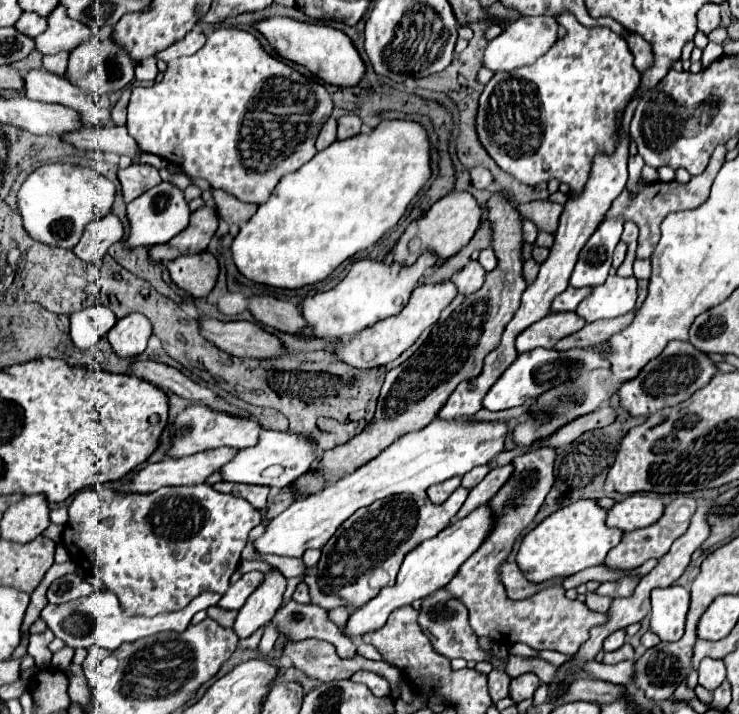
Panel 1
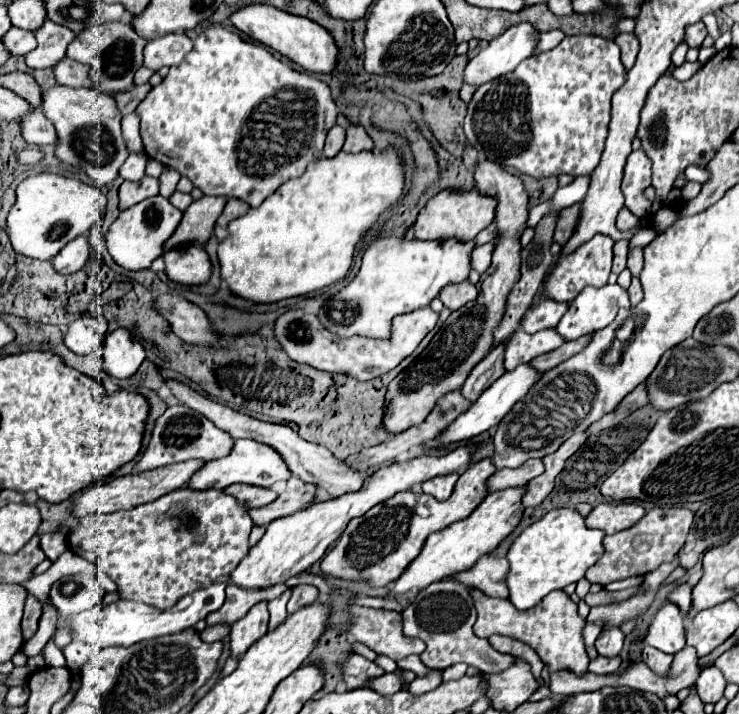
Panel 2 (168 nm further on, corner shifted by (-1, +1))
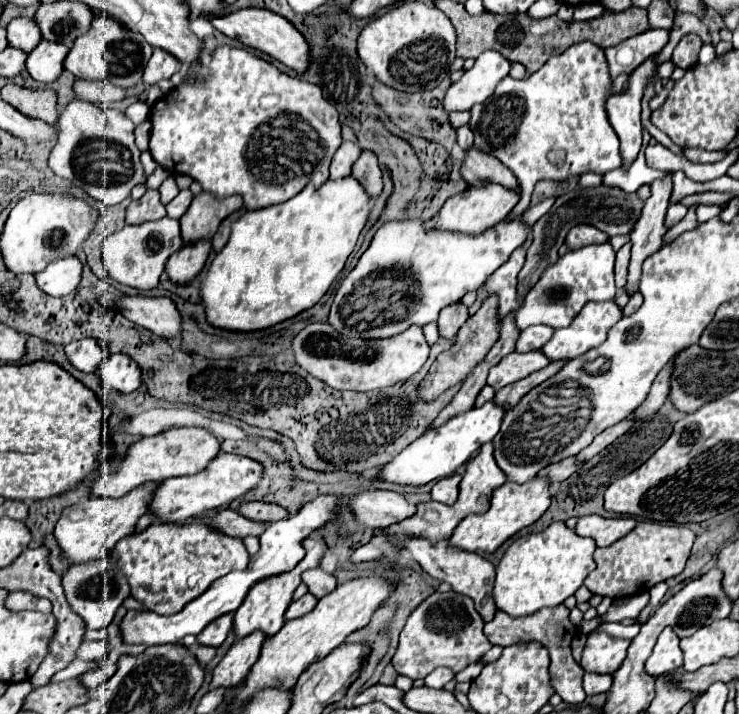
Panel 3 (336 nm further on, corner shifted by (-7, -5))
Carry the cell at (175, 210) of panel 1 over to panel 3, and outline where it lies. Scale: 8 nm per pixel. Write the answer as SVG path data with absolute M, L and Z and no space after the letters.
M162 217L156 221L146 221L140 225L126 225L122 231L116 231L104 241L102 257L106 271L112 279L122 285L130 285L136 289L154 289L164 271L168 257L182 247L180 225L176 219Z

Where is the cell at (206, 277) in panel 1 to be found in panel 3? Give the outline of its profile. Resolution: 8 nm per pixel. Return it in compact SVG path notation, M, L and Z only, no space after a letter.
M198 241L194 245L186 245L180 251L176 251L174 255L170 255L170 259L166 263L166 273L168 273L170 281L174 281L178 285L186 285L186 283L194 281L200 275L200 271L204 269L210 249L212 247L208 241Z

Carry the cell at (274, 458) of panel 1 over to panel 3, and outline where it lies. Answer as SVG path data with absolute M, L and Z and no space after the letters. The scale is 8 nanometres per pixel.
M220 453L218 459L214 459L214 463L208 467L208 471L202 471L198 475L170 477L162 481L150 503L150 511L154 511L156 517L162 521L190 519L206 513L208 509L224 507L234 499L246 495L262 481L262 477L264 477L264 465L260 461L232 453Z

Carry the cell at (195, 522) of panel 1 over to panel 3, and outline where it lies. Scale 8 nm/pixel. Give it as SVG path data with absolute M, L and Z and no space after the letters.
M200 519L186 525L154 521L144 531L120 539L109 557L126 577L130 595L158 615L178 613L186 603L202 595L212 581L250 563L250 553L242 539L214 531L214 527L200 523Z

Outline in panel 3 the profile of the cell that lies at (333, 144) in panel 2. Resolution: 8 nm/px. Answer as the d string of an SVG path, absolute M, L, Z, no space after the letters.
M342 141L342 145L338 147L338 151L334 153L332 165L330 165L330 179L340 179L350 175L350 167L354 163L354 159L358 159L360 155L360 147L352 141Z

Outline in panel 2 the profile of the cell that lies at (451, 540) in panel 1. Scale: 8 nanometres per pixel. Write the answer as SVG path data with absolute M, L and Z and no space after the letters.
M514 487L514 489L504 489L504 491L492 491L486 495L486 499L472 511L470 517L456 521L442 529L440 533L432 533L426 543L422 553L408 565L408 569L394 581L394 587L390 591L392 597L404 595L410 589L424 589L434 581L446 579L454 573L470 569L482 555L492 553L504 537L512 533L512 529L522 521L524 505L522 505L522 495L526 493L526 487Z

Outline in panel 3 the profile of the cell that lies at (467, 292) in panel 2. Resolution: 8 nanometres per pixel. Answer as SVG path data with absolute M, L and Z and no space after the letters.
M462 301L444 307L444 311L440 311L440 317L438 317L440 335L446 339L452 339L458 333L458 329L466 323L468 317L470 317L468 307Z

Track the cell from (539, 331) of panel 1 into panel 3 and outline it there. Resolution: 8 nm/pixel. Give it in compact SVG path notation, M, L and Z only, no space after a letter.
M540 349L530 351L530 353L514 351L490 369L488 385L492 385L498 391L498 389L502 389L502 387L506 387L506 385L510 385L518 379L524 379L532 371L538 371L538 369L546 367L548 363L550 363L550 359L546 355L542 355Z

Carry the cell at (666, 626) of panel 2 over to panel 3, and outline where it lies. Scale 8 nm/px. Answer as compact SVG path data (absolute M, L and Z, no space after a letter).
M666 627L660 633L658 643L654 645L650 659L646 661L646 671L652 677L672 673L676 667L682 665L682 649L678 643L680 643L680 637L672 631L672 627Z

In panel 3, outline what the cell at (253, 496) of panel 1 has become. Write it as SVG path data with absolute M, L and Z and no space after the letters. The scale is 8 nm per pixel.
M244 501L240 503L238 511L254 521L280 521L288 517L288 511L278 503L264 503L264 501Z

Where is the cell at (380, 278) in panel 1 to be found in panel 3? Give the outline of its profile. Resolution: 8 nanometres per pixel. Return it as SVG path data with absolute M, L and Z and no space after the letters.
M420 219L410 221L388 221L384 223L370 247L358 259L358 265L342 281L336 291L328 323L344 337L362 337L362 339L382 339L402 333L410 325L426 325L438 319L442 307L460 301L468 291L476 291L502 263L508 261L510 253L518 249L526 235L528 227L518 219L512 223L498 223L496 227L484 231L482 235L464 235L452 231L424 229Z

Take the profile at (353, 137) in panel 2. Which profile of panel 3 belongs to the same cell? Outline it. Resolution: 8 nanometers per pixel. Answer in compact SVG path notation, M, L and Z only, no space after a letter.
M364 149L358 161L352 165L352 175L362 181L370 197L376 197L382 191L382 171L378 167L378 159L372 151Z

